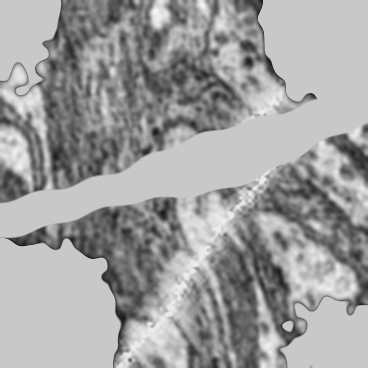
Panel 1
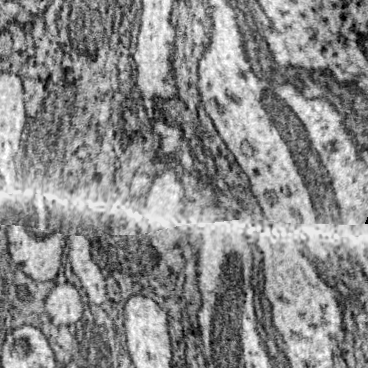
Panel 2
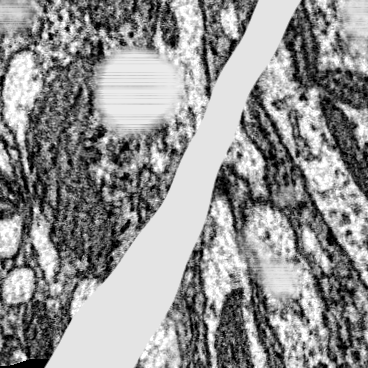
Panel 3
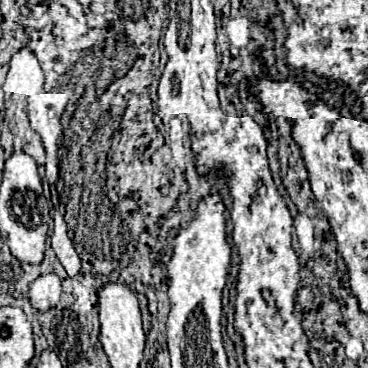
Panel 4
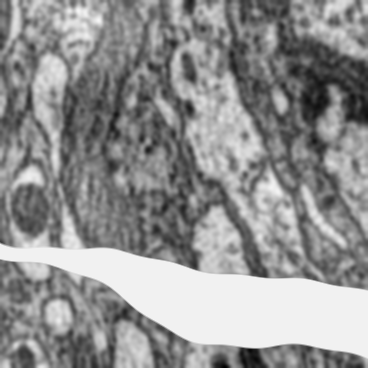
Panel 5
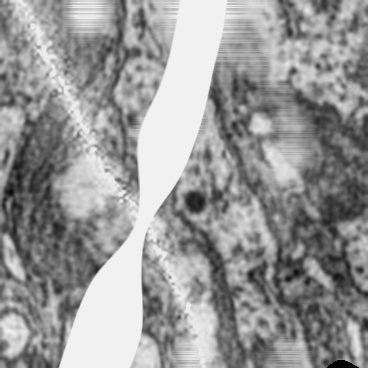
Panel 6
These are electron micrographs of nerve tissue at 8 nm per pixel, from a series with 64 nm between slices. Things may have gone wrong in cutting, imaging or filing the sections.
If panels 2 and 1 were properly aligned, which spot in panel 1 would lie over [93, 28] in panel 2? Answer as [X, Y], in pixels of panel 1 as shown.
[87, 5]

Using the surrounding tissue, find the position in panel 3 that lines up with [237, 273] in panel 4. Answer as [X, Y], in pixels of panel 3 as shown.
[256, 281]

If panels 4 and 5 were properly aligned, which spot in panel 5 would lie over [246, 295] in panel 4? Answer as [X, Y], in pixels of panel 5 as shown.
[272, 258]

